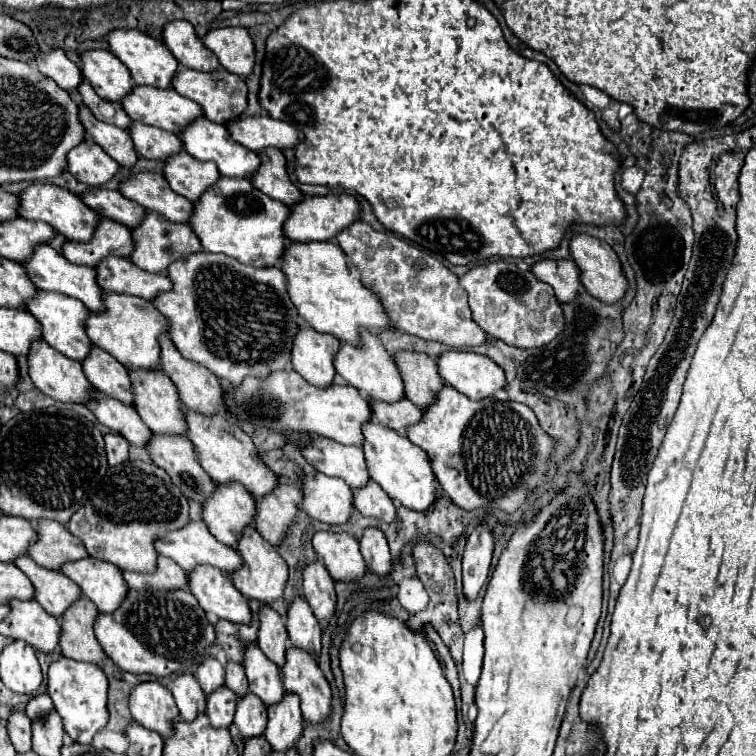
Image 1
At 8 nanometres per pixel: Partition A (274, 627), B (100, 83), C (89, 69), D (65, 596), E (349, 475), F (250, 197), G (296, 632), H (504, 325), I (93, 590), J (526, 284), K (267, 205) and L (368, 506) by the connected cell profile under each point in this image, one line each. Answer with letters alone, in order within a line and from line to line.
A
B C
D
E
F K
G
H J
I
L

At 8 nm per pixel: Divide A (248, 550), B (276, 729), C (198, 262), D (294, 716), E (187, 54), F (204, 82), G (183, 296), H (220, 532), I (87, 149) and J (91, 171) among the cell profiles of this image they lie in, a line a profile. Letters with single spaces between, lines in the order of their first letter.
A
B D
C G
E
F
H
I J

